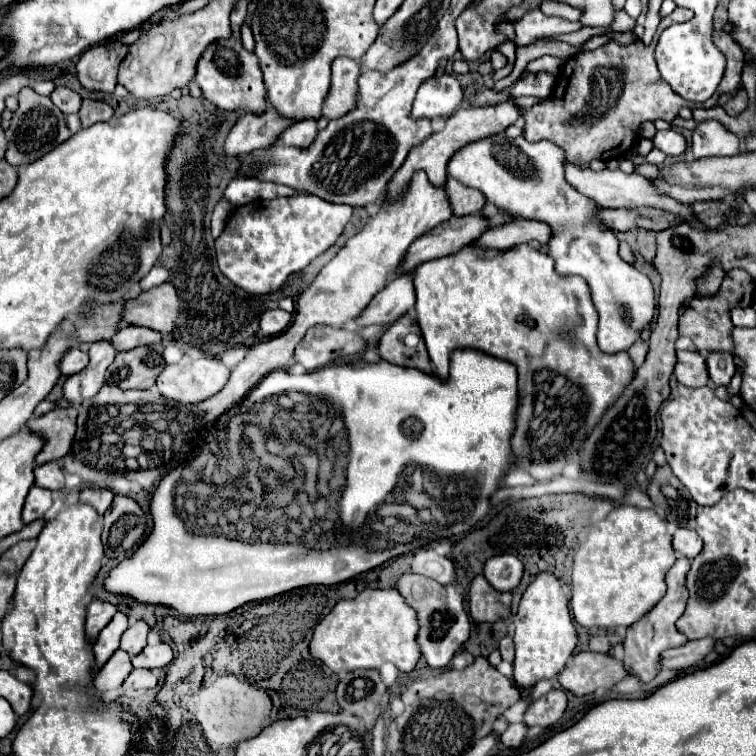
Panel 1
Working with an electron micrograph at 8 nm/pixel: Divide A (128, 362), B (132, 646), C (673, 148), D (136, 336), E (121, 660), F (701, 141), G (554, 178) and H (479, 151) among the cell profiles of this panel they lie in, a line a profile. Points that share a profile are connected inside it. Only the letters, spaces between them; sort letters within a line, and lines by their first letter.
A
B
C
D
E
F
G H

